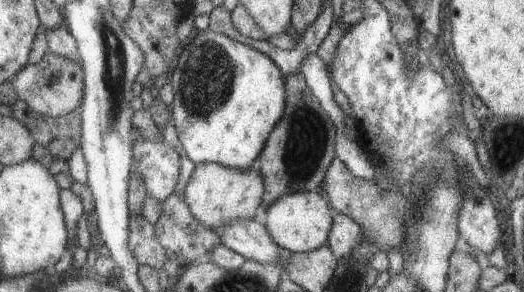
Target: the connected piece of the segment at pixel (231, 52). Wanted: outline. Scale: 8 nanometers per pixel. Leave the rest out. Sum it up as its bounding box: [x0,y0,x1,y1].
[169,29,286,170]

